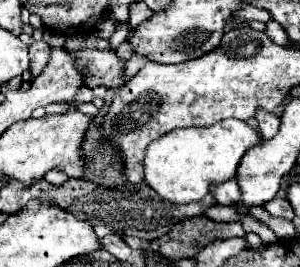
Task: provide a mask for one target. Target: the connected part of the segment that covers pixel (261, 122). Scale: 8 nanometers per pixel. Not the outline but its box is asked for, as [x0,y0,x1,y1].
[254,110,280,138]

